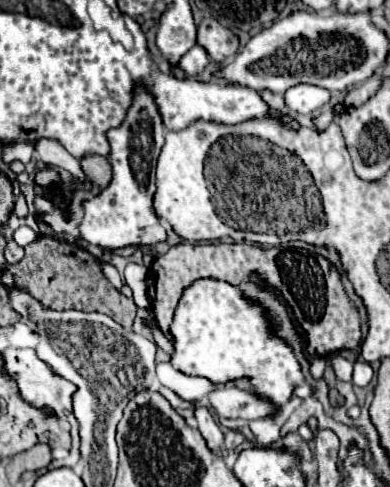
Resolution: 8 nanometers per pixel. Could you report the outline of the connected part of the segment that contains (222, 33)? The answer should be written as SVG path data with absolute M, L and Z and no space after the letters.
M205 17L197 27L197 43L205 47L205 51L211 55L217 63L231 61L239 51L239 39L237 35L223 27L217 19Z

